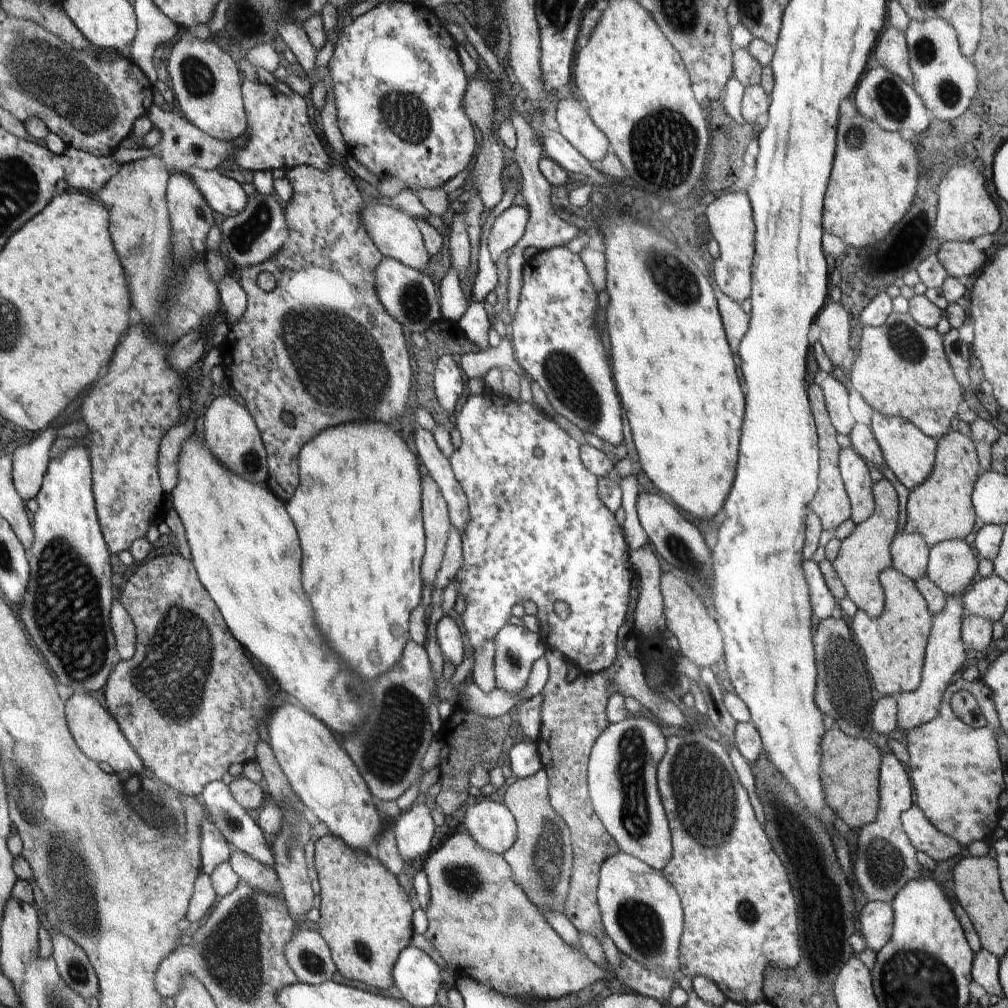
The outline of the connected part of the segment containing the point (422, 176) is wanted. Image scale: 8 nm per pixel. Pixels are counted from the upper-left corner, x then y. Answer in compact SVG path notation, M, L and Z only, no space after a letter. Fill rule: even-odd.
M379 2L369 12L357 16L351 24L337 30L337 42L333 48L333 56L327 64L327 70L331 76L331 88L333 88L333 98L335 98L333 102L335 102L335 110L337 110L337 126L341 130L341 136L343 136L343 142L347 148L347 156L353 156L361 166L365 166L379 180L385 176L397 178L413 188L443 188L445 182L453 180L455 176L461 174L461 170L467 168L467 164L471 162L473 152L475 152L475 140L473 140L471 122L463 112L463 94L467 90L467 76L463 74L455 46L457 46L457 42L447 34L445 24L441 24L441 20L435 16L433 10L425 8L419 2L413 2L413 4L409 4L409 2Z

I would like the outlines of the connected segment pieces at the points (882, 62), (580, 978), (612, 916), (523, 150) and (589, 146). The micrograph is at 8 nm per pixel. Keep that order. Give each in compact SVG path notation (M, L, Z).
M887 28L877 38L877 44L873 48L873 56L881 68L889 70L897 78L901 78L905 84L913 86L913 76L909 70L907 44L905 44L905 36L899 30Z
M453 834L449 836L437 850L431 850L429 856L419 864L419 868L425 872L427 876L427 884L429 884L429 906L423 910L425 916L427 916L427 930L425 930L425 940L431 942L431 946L441 954L443 962L441 962L441 968L443 970L451 970L453 974L453 980L455 978L471 978L483 986L489 986L491 990L503 994L503 996L509 996L509 998L515 998L515 1000L521 1000L521 1002L549 1002L549 1000L557 1000L561 996L567 996L567 994L575 994L579 990L583 990L585 986L591 986L595 980L605 980L605 970L595 966L593 962L587 960L587 956L581 952L575 952L573 948L569 948L559 936L557 932L551 928L551 924L537 912L537 906L525 896L525 892L521 890L521 886L513 880L513 874L511 874L511 868L509 864L497 856L497 854L491 854L491 852L485 852L477 842L473 842L473 838L469 834Z
M623 852L609 856L599 868L597 906L601 926L619 954L629 956L649 972L667 976L671 982L675 982L675 986L683 988L689 998L695 996L693 982L685 978L679 968L679 944L685 920L683 906L677 890L663 878L659 870L653 870L645 862Z
M511 110L509 122L515 130L515 148L513 148L513 164L519 168L517 176L521 178L521 196L527 204L527 212L529 212L529 220L527 220L527 228L521 236L521 240L511 248L511 256L507 258L507 268L509 268L509 278L507 278L507 312L511 318L515 318L517 314L517 306L519 306L519 296L521 296L521 286L523 286L523 250L525 248L535 248L537 252L549 252L553 248L563 248L567 246L569 240L573 240L577 236L575 226L569 226L565 222L561 222L553 210L551 210L551 194L549 194L549 182L541 176L537 162L541 160L541 152L543 152L543 144L539 140L539 134L535 134L531 130L531 126L515 112Z
M561 98L555 106L555 122L559 124L559 134L587 160L587 162L595 162L595 160L603 160L607 154L609 154L609 140L605 138L605 134L593 124L591 116L587 116L581 108L579 108L579 102L575 102L573 98L571 100L565 100Z

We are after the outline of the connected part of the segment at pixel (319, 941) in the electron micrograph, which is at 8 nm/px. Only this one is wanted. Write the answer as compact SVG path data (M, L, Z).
M297 930L285 944L285 958L299 984L321 986L329 982L337 966L331 960L331 950L319 932Z

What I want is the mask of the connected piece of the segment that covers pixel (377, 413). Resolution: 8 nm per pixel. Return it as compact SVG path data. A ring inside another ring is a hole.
M333 164L325 172L313 166L297 166L287 170L285 178L293 188L291 200L283 206L289 240L263 264L239 270L239 286L247 296L247 308L241 322L229 328L217 348L223 358L219 366L225 374L225 386L233 386L241 396L245 410L249 410L261 434L267 452L269 486L287 500L299 484L299 450L319 430L353 420L377 420L397 426L407 408L409 388L415 384L411 384L413 368L409 366L409 350L405 348L401 324L377 300L373 270L383 254L361 226L359 212L365 202L353 184L353 176L339 164ZM259 272L269 272L275 278L271 292L263 292L255 284ZM285 284L299 284L299 300L289 296Z

